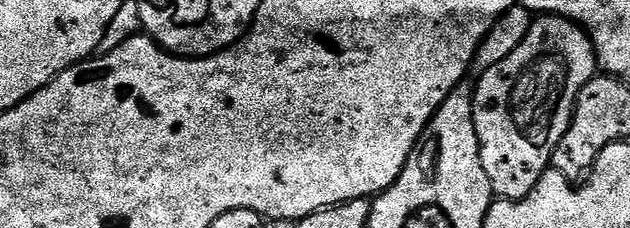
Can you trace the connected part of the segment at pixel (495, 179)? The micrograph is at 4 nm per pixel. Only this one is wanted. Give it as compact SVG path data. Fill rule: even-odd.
M540 16L526 32L526 40L486 73L479 75L472 95L474 128L478 132L478 144L482 156L482 168L490 180L493 195L500 200L524 198L538 184L538 180L552 164L552 153L562 140L572 119L576 98L591 78L597 77L596 50L587 30L568 18Z

